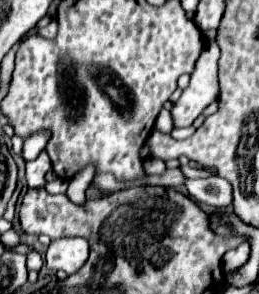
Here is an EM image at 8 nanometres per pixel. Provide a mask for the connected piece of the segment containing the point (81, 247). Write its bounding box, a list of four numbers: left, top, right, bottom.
[47,238,89,274]

